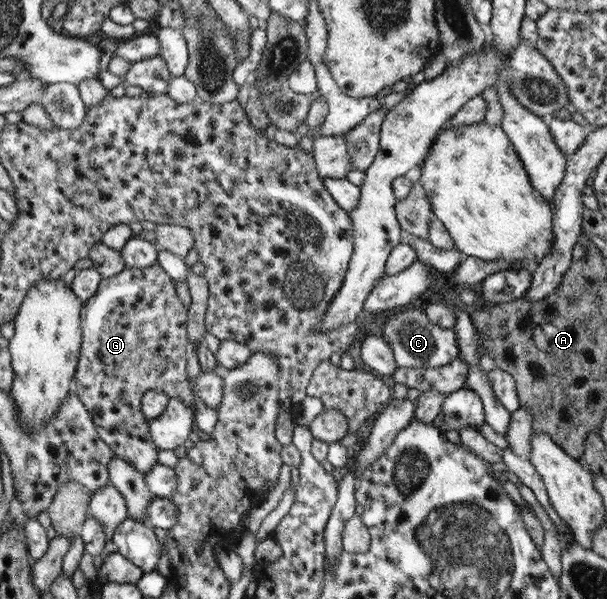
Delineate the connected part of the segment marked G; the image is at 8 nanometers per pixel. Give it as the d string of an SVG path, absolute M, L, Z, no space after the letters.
M158 262L148 266L147 268L137 268L126 266L115 277L109 277L102 279L99 283L96 293L88 300L84 302L83 312L81 315L80 326L83 328L83 344L81 345L81 359L80 366L77 367L76 380L77 390L74 391L77 396L80 396L83 400L85 407L89 410L93 410L93 418L97 418L96 430L101 430L101 440L104 440L112 450L115 451L116 458L125 460L133 466L133 469L145 474L151 470L153 466L157 465L157 447L153 442L152 436L149 436L149 425L145 416L141 414L141 396L144 396L149 391L163 391L163 386L167 382L179 382L179 392L185 392L185 398L191 398L191 410L195 414L196 394L191 394L191 388L187 386L187 374L185 374L185 368L187 368L187 356L185 356L185 348L187 348L187 308L183 306L183 301L179 300L176 291L176 282L169 276Z

